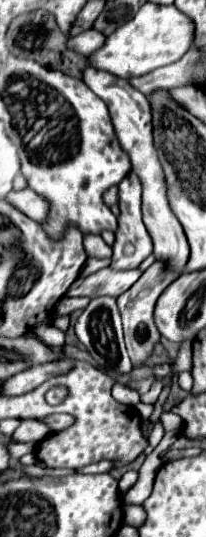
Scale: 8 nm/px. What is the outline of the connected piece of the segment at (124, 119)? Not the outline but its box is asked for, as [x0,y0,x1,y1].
[83,63,189,273]

